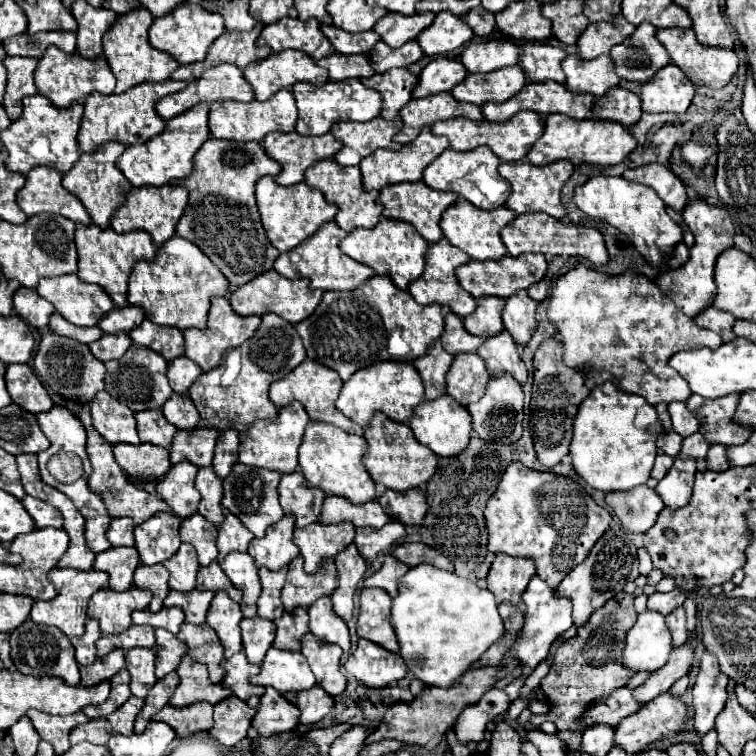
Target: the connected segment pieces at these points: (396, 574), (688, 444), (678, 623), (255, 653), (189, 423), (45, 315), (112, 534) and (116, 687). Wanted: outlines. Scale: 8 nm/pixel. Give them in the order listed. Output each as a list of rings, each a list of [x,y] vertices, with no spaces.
[[[387,554],[381,570],[377,570],[371,578],[367,578],[365,586],[383,588],[391,598],[395,598],[399,594],[399,582],[407,574],[407,570],[409,570],[407,566],[403,566],[401,562],[395,562],[395,558],[391,558],[391,554]]]
[[[695,432],[683,440],[683,450],[679,452],[679,458],[705,458],[709,450],[709,444],[701,432]]]
[[[673,608],[671,614],[667,614],[667,626],[675,638],[675,646],[681,646],[687,640],[687,616],[685,608]]]
[[[243,618],[241,620],[243,632],[243,650],[251,664],[261,664],[265,652],[271,648],[275,640],[275,624],[265,618]]]
[[[173,394],[163,406],[163,414],[167,422],[171,422],[179,430],[193,430],[199,426],[201,420],[197,408],[187,394]]]
[[[19,288],[13,294],[13,310],[29,326],[33,326],[37,330],[43,330],[49,322],[49,316],[55,312],[51,302],[41,298],[37,294],[37,290],[23,290],[23,288]]]
[[[115,518],[107,530],[111,546],[133,546],[133,524],[131,518]]]
[[[121,670],[119,674],[115,674],[111,680],[111,698],[107,698],[107,702],[99,704],[99,706],[87,706],[83,710],[85,716],[89,716],[91,720],[95,718],[103,718],[103,716],[109,716],[111,712],[115,712],[121,704],[125,704],[125,700],[129,700],[131,692],[129,692],[129,674],[127,670]]]

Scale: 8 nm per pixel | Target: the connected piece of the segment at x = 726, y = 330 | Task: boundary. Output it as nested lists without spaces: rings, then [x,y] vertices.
[[[707,306],[703,312],[699,312],[695,316],[695,324],[697,326],[703,326],[707,330],[713,330],[717,332],[725,342],[733,340],[735,334],[733,334],[733,322],[735,322],[735,316],[731,312],[725,312],[725,310],[719,310],[715,306]]]

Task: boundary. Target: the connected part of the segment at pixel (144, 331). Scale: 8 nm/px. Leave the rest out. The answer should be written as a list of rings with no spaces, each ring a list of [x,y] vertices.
[[[143,320],[129,334],[131,344],[139,348],[149,348],[161,354],[167,362],[183,356],[183,334],[175,328],[155,326],[151,320]]]

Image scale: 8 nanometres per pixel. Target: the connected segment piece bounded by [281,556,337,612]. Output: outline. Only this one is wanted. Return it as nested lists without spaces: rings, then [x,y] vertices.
[[[297,556],[289,564],[281,600],[287,612],[293,612],[295,608],[309,608],[317,598],[331,596],[335,586],[337,586],[335,564],[327,566],[327,570],[319,574],[319,578],[311,578],[311,574],[305,574],[303,570],[303,558]]]

